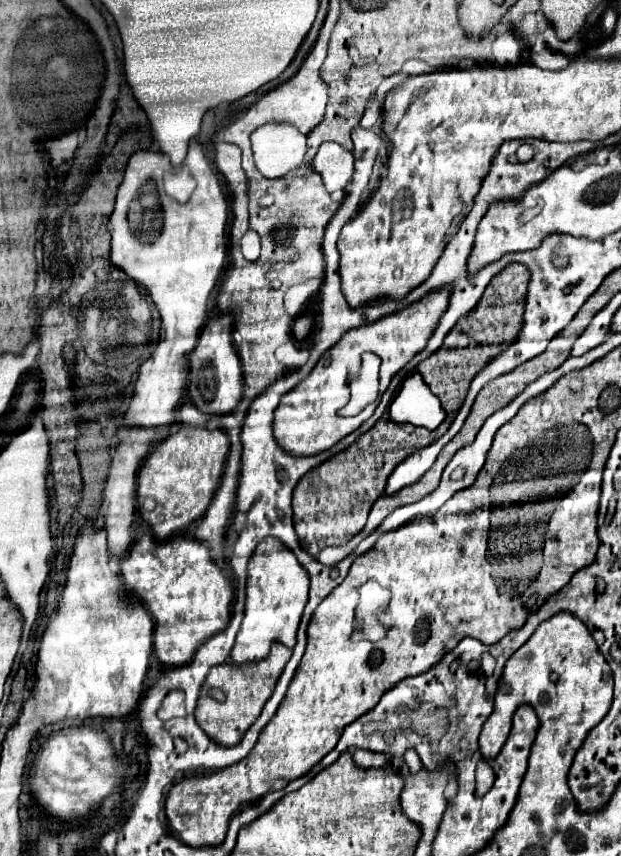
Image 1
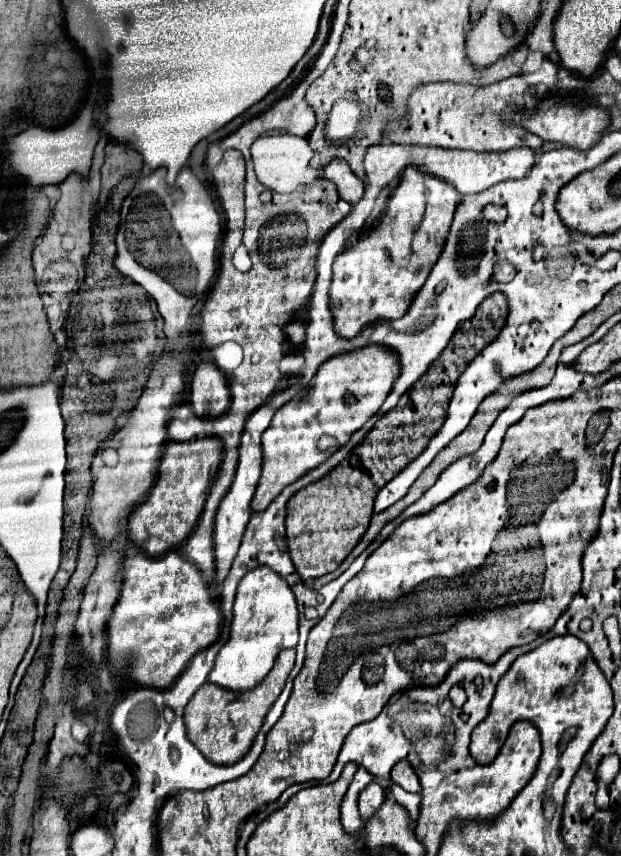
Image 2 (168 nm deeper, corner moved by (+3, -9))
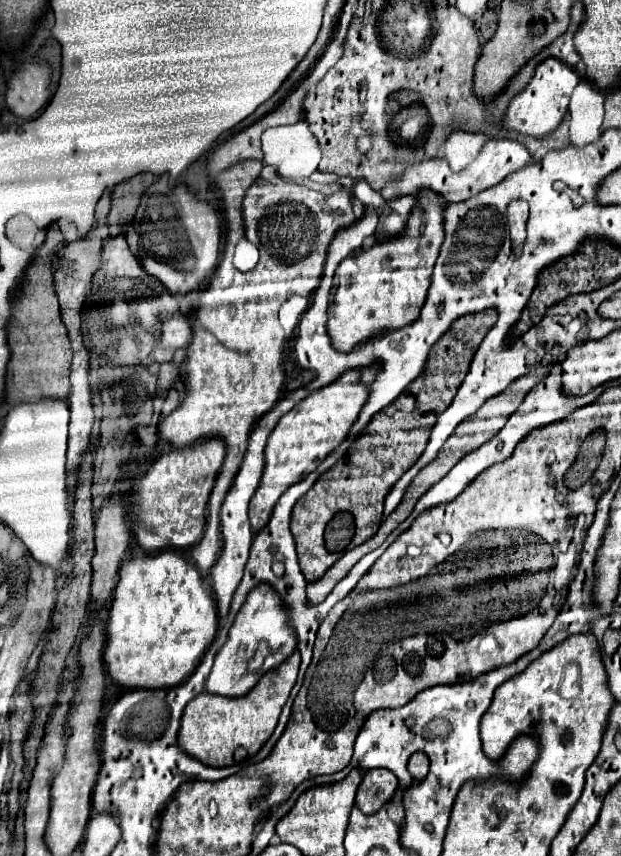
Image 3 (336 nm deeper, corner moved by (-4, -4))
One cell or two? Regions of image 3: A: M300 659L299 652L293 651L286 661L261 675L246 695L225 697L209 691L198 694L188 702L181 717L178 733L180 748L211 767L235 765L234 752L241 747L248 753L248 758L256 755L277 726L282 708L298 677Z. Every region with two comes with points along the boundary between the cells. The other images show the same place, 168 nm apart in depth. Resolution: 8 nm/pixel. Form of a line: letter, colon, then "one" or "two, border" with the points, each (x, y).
A: one

